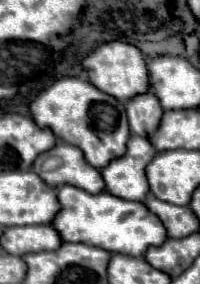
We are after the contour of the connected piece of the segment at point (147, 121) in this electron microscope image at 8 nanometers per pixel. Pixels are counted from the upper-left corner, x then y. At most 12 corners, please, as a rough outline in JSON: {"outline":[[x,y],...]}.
{"outline":[[152,92],[126,102],[130,132],[144,138],[164,110]]}

